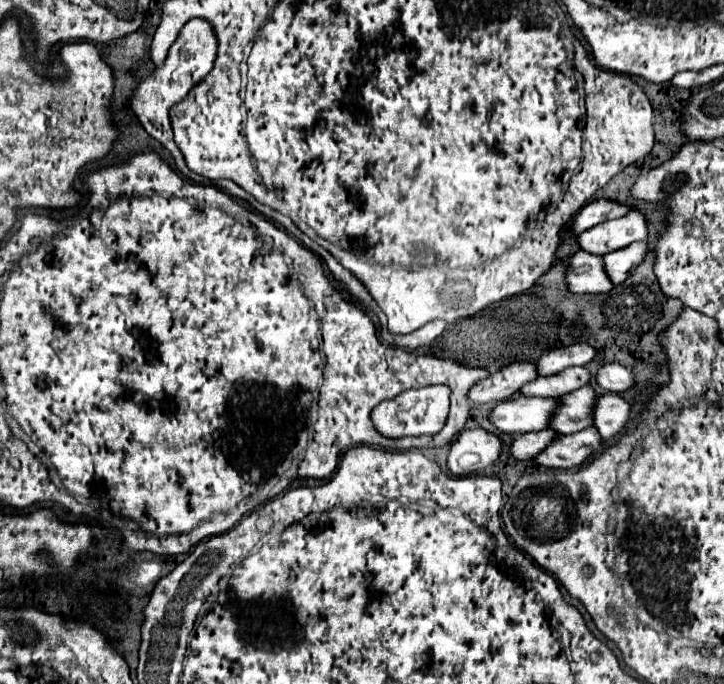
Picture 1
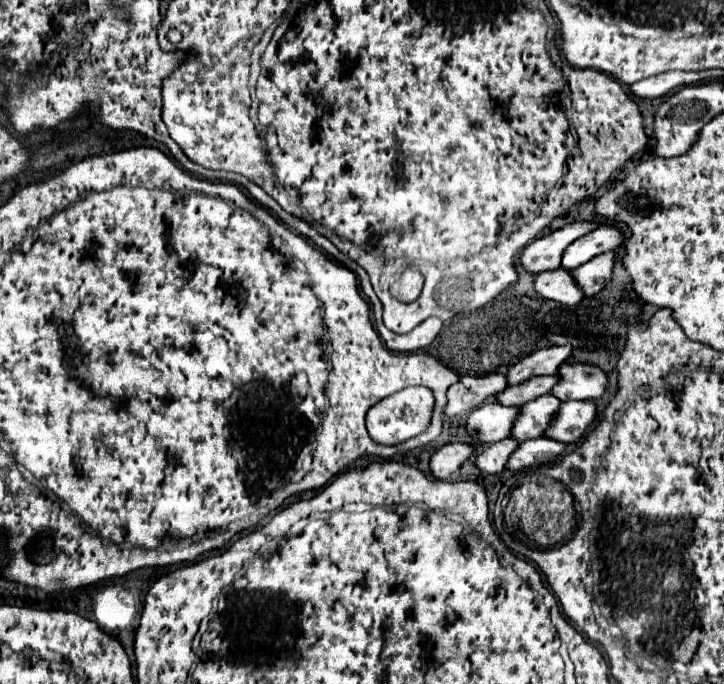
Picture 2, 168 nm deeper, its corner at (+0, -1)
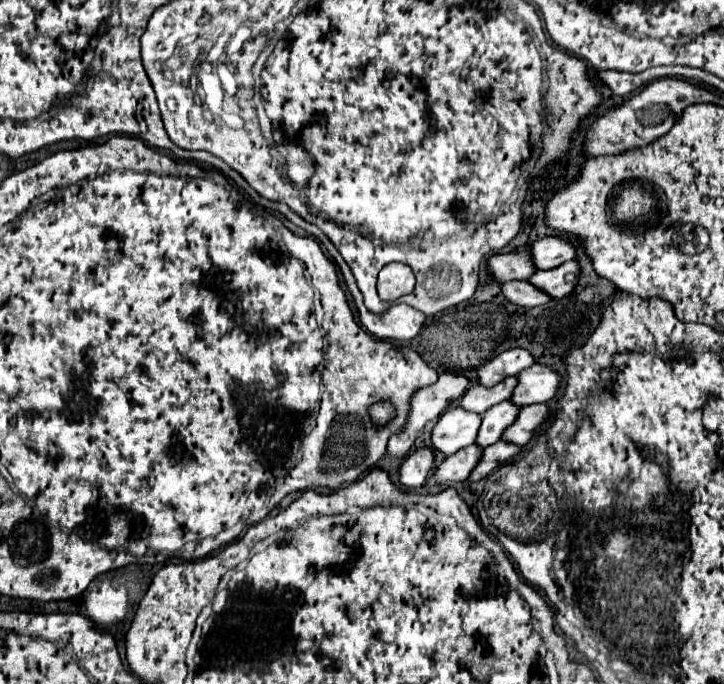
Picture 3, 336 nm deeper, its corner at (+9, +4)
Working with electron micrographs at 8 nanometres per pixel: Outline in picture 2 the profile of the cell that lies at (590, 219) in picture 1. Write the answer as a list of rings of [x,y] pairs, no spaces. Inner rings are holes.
[[[575,220],[571,224],[565,224],[563,228],[531,242],[523,254],[521,254],[521,264],[533,272],[533,274],[539,274],[539,272],[545,272],[545,270],[555,270],[561,266],[561,256],[563,256],[563,250],[575,242],[579,236],[595,230],[599,224],[595,220]]]

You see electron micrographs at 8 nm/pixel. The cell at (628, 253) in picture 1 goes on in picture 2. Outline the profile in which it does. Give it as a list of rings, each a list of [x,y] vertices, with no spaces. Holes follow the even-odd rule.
[[[615,250],[607,252],[607,254],[599,254],[593,260],[589,260],[587,264],[583,264],[571,272],[573,278],[577,280],[577,284],[583,288],[585,296],[593,296],[605,288],[605,284],[613,276],[615,258],[617,258]]]

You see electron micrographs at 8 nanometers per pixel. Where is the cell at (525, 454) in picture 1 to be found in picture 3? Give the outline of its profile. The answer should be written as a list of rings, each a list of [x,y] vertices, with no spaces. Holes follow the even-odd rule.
[[[470,445],[450,457],[446,457],[434,471],[432,479],[428,477],[426,483],[434,485],[444,485],[444,483],[456,483],[456,481],[466,481],[478,459],[482,457],[482,449],[476,445]]]

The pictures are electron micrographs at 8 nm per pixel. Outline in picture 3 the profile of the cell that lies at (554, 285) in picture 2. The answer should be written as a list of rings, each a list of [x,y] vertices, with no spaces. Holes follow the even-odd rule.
[[[528,281],[504,283],[500,287],[500,291],[510,303],[514,303],[518,307],[536,307],[536,305],[544,305],[550,301],[550,297],[546,293],[542,293],[540,289],[536,289]]]

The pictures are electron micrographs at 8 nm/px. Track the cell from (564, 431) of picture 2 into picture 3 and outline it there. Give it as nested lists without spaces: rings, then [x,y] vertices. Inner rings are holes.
[[[530,405],[522,407],[518,413],[518,419],[502,433],[502,441],[514,443],[514,445],[526,445],[536,431],[542,429],[542,425],[548,421],[548,409],[546,405]]]

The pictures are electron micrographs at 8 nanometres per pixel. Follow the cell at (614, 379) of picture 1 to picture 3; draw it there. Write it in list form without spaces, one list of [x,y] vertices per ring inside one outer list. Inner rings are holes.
[[[536,363],[534,367],[520,371],[516,379],[518,387],[514,387],[514,395],[510,397],[510,401],[518,407],[548,403],[560,387],[560,377],[556,375],[556,371],[542,363]]]

